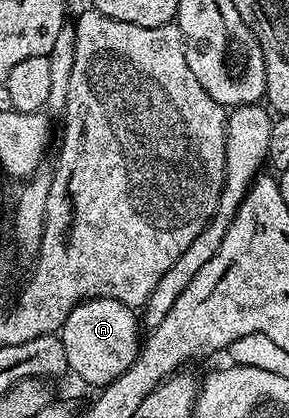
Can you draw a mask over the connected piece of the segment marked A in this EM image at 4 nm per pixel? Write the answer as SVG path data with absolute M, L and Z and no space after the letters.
M86 299L84 303L78 303L73 313L65 317L65 325L57 332L59 340L65 345L65 357L70 374L72 376L75 374L81 382L88 383L89 386L95 387L94 389L102 389L117 377L121 377L121 373L125 373L125 369L129 369L139 356L141 346L139 327L141 328L140 316L132 308L121 305L121 301Z

